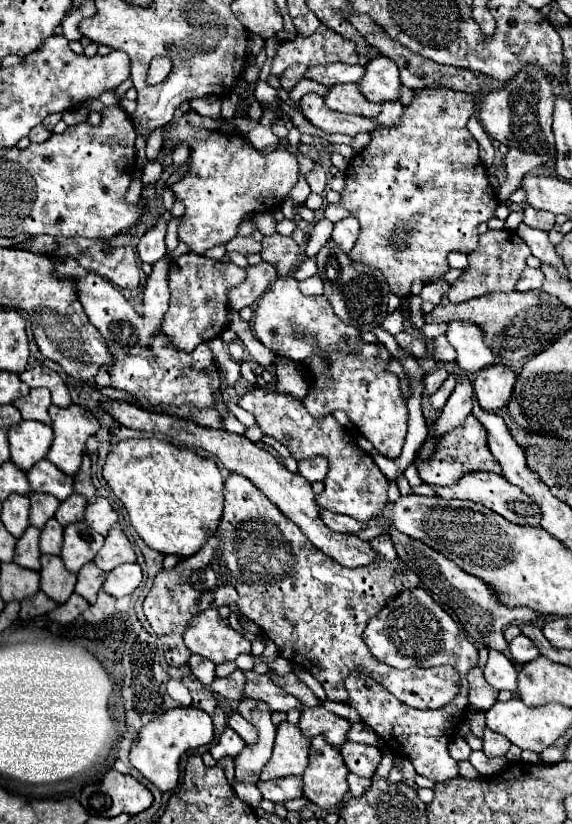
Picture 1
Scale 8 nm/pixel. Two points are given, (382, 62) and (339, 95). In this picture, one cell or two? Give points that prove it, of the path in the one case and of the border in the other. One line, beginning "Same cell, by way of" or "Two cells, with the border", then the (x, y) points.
Two cells, with the border (357, 83), (360, 87), (360, 92), (370, 102), (381, 105)

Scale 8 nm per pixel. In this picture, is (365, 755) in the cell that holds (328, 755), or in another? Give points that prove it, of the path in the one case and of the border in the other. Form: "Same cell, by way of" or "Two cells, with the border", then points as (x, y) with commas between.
Two cells, with the border (339, 748), (340, 752), (342, 753), (342, 756), (344, 757), (344, 762), (348, 767), (349, 773)

